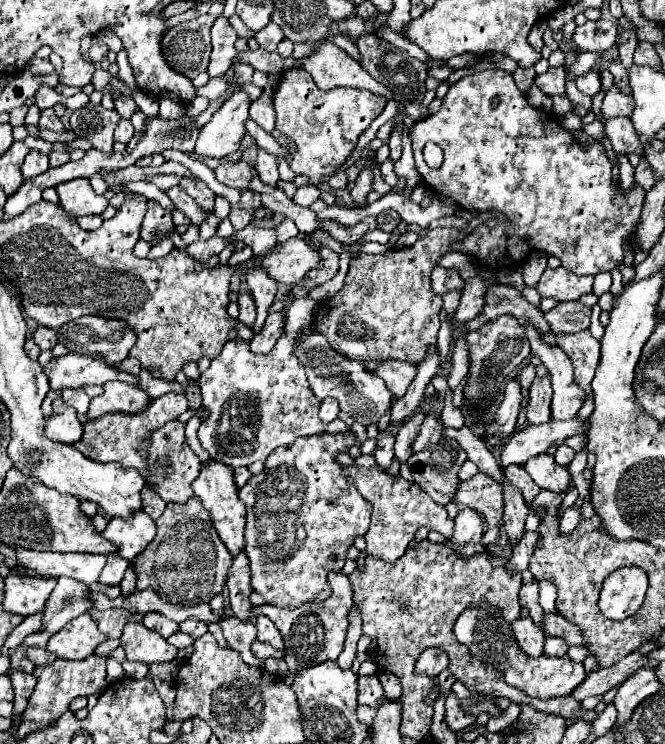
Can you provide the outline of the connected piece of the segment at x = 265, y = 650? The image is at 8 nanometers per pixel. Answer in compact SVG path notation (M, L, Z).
M253 642L253 654L257 656L257 658L261 658L261 660L267 660L267 658L283 658L285 656L285 652L283 650L275 650L275 648L271 648L271 646L267 646L267 644L263 644L263 642Z

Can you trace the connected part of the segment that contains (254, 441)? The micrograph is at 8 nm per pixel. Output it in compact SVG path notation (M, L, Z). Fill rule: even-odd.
M299 296L289 308L287 308L287 326L283 336L277 340L275 348L269 354L253 354L249 350L249 344L241 338L227 342L221 350L221 354L211 360L211 366L201 374L199 386L203 394L203 406L209 408L211 416L209 420L201 422L199 426L199 442L201 446L209 452L209 456L215 462L223 462L225 466L239 468L239 466L249 466L255 460L265 462L265 458L277 448L277 446L287 446L293 440L301 436L311 436L311 434L321 433L350 433L348 426L340 419L332 421L332 425L327 425L319 420L319 406L321 402L311 394L311 386L307 382L303 364L297 362L295 356L295 336L303 326L309 326L315 316L315 306L317 302L311 300L309 296Z

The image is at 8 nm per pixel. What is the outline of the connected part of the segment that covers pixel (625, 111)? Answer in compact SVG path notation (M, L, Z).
M613 86L605 98L603 98L603 104L601 104L601 114L605 118L631 118L631 110L635 108L635 100L627 94L621 94L617 90L617 86Z

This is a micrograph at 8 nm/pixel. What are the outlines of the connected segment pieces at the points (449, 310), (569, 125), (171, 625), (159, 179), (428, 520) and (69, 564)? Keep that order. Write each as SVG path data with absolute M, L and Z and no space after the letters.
M450 291L442 296L443 308L445 309L447 315L451 316L454 313L459 305L460 298L460 291Z
M573 108L563 116L563 128L567 130L567 132L577 132L577 130L581 130L581 118L573 112Z
M157 612L147 614L147 616L143 618L143 624L145 624L147 628L159 632L163 638L169 638L171 634L175 634L175 632L179 630L179 624L177 624L177 622L169 620L169 618L165 618L163 614L157 614Z
M155 176L155 178L149 178L149 182L153 182L153 184L157 184L159 186L159 190L163 190L163 192L167 192L171 186L175 186L175 184L179 184L181 180L177 178L177 176Z
M347 466L343 470L353 478L353 484L363 494L363 498L373 504L371 528L365 536L367 554L381 558L385 562L399 560L421 526L427 526L429 530L435 530L435 532L443 534L445 538L451 538L451 530L453 530L455 522L447 516L447 510L443 506L435 504L427 494L423 494L423 490L419 490L417 484L411 484L401 476L397 476L397 478L387 476L383 472L383 468L379 468L379 466L377 468Z
M21 546L11 548L15 550L19 564L47 578L67 576L83 584L93 584L97 582L105 566L105 556L101 554L57 554L57 552L33 552Z

